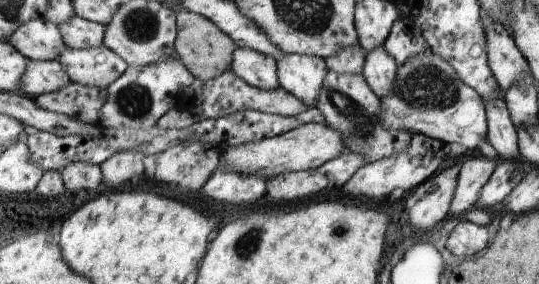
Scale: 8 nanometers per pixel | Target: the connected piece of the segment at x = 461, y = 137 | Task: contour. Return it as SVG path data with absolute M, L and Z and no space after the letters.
M432 48L411 56L403 65L399 65L393 91L381 99L381 123L384 128L405 130L413 135L420 133L438 139L453 147L478 152L480 142L488 141L487 110L483 96L458 74L454 65L442 55L434 53Z

